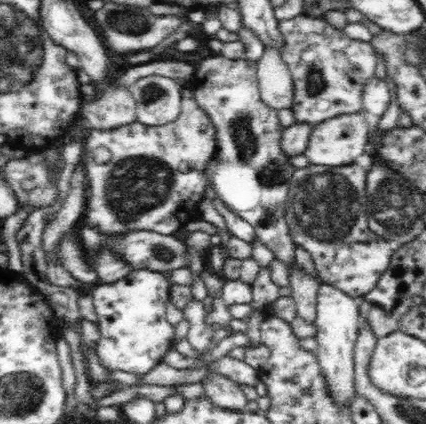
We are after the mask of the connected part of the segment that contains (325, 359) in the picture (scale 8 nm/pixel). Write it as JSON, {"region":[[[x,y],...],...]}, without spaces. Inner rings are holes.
{"region":[[[320,284],[316,295],[314,319],[315,337],[318,343],[316,354],[319,355],[322,370],[332,385],[333,395],[339,401],[350,400],[351,404],[356,397],[354,395],[352,355],[361,321],[360,309],[357,308],[354,296],[350,296],[342,288],[335,287],[334,284]]]}

